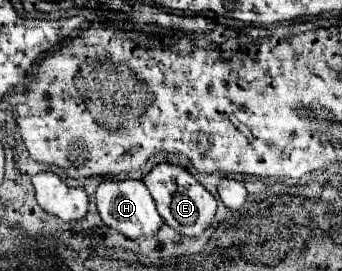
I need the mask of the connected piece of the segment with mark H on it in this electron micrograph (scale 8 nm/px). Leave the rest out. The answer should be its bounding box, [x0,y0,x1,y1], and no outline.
[96,180,164,240]

